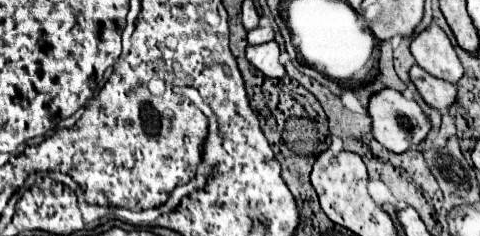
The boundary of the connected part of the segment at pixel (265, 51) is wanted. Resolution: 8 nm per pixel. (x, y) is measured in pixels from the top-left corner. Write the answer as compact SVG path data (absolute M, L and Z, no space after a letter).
M275 40L259 44L259 46L247 46L247 60L269 78L285 76L285 68L279 62L279 54L281 54L281 50Z

